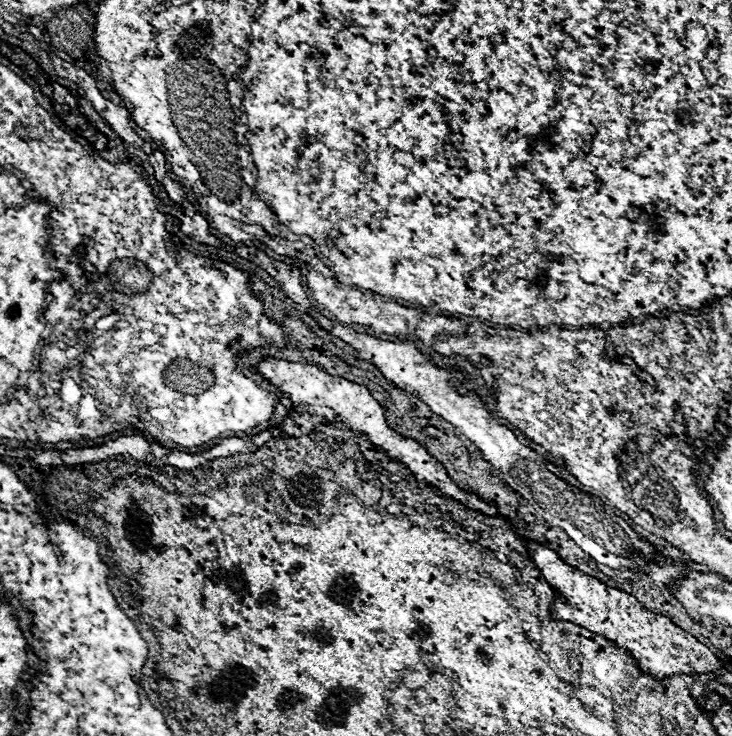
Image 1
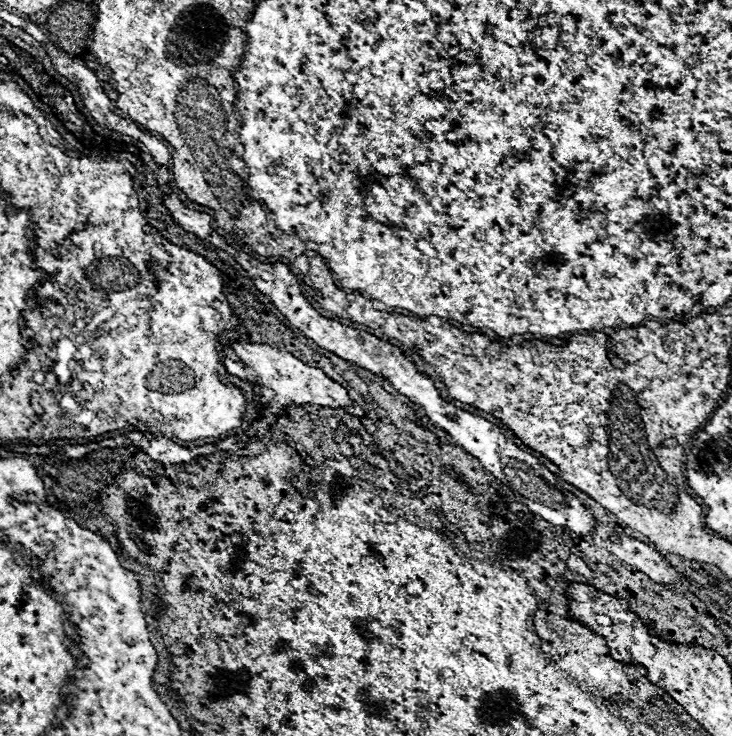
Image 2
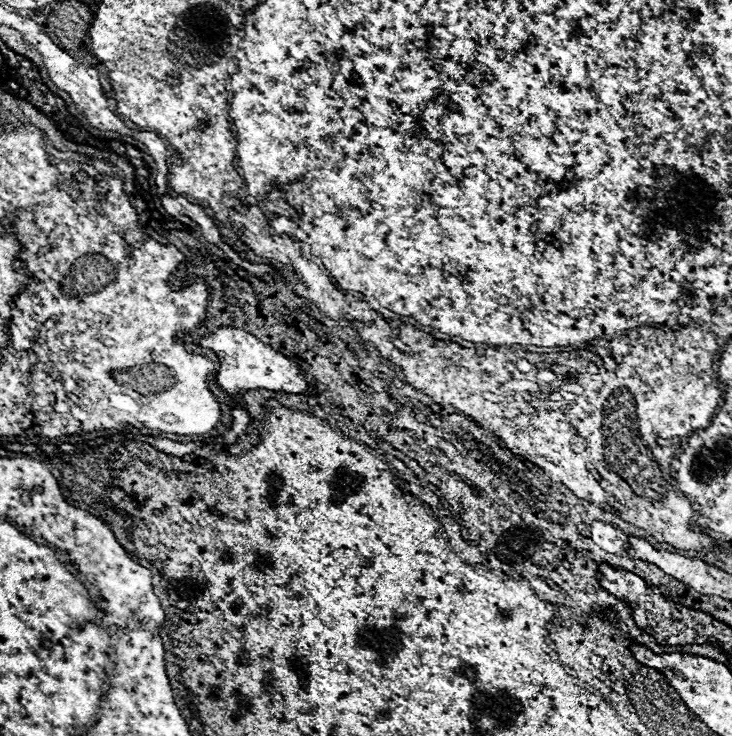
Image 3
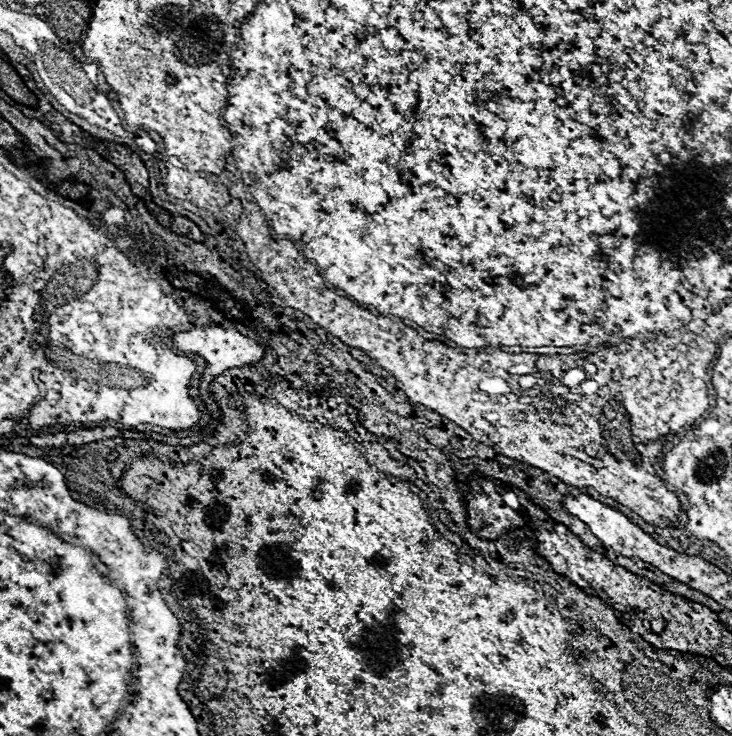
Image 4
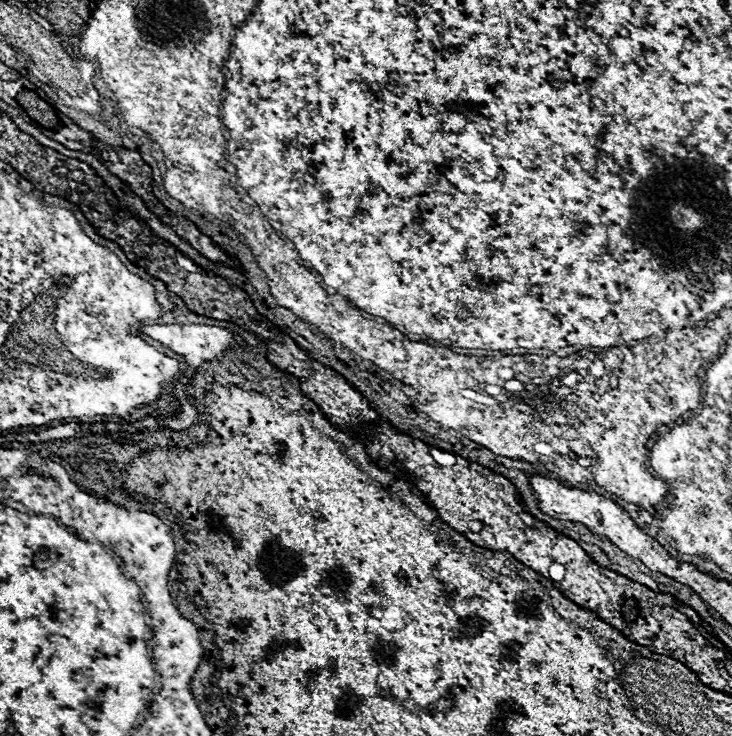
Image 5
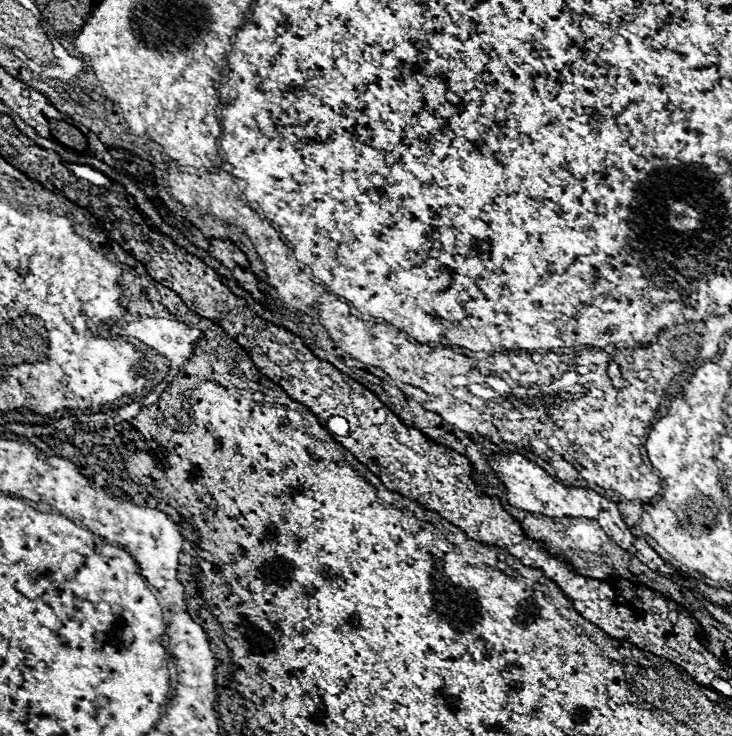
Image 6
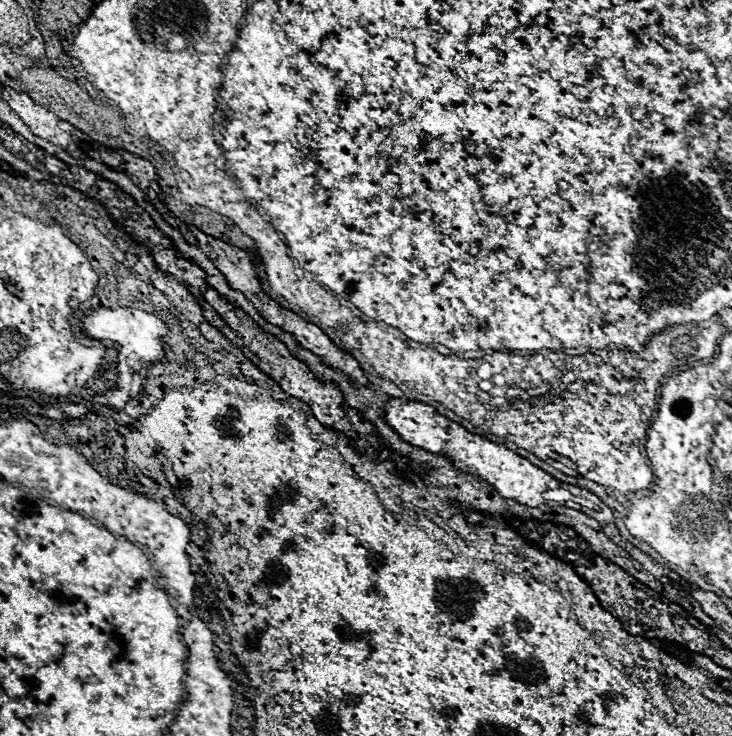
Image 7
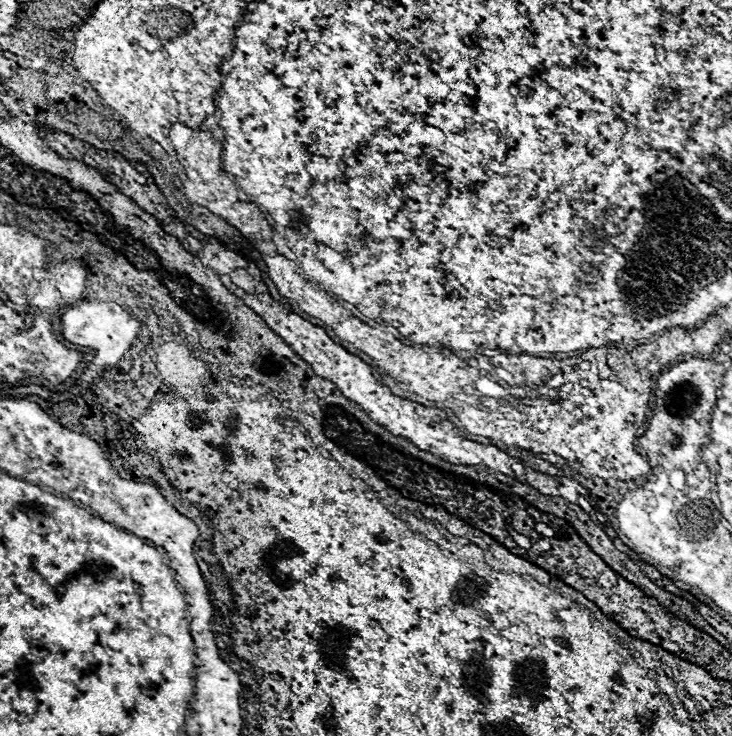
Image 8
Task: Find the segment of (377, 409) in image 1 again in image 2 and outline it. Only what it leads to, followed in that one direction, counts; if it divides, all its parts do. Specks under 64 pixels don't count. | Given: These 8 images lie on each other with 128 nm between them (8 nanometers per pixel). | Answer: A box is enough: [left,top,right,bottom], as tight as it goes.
[224,342,366,418]

